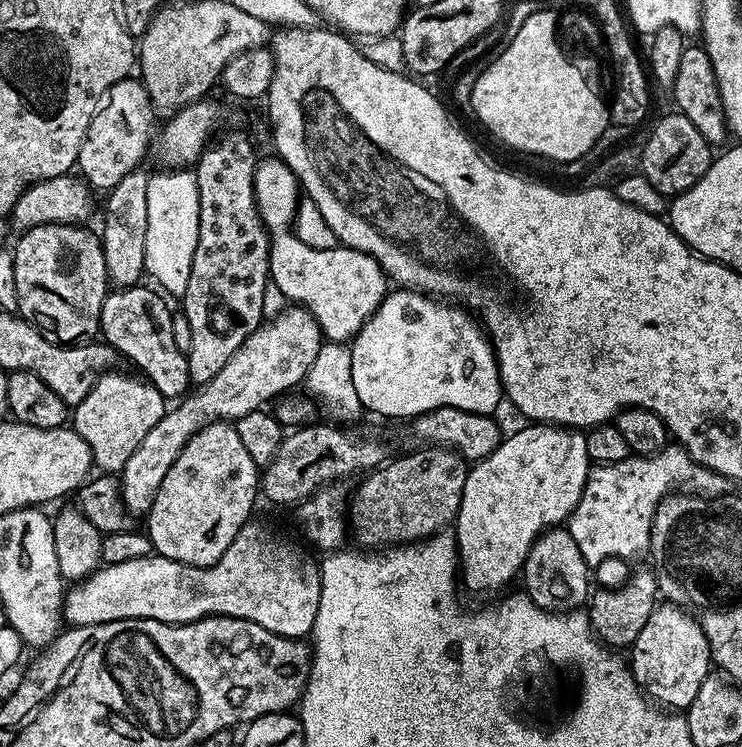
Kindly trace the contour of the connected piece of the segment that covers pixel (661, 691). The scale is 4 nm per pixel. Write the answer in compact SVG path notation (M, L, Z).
M667 602L661 603L650 614L646 626L642 626L642 634L638 634L630 646L631 652L632 677L657 705L668 710L688 709L713 667L710 646L700 623L684 609Z

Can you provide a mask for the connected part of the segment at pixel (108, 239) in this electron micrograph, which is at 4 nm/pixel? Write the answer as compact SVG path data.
M137 170L126 174L122 182L118 182L113 188L107 189L108 201L104 204L104 229L99 229L98 235L101 244L104 245L104 257L106 258L106 270L109 281L116 288L130 288L141 283L140 275L146 272L146 186L149 173Z

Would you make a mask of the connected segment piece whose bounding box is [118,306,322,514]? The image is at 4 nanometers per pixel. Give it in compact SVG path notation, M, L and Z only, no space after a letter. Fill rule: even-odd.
M288 306L285 312L270 320L261 323L254 334L230 354L230 362L226 362L214 378L199 385L196 393L185 395L177 408L169 407L158 426L142 438L141 445L134 450L118 478L124 506L129 513L147 514L154 502L154 494L158 494L158 486L162 486L162 478L166 478L166 470L170 470L186 442L190 442L198 430L208 424L234 422L244 414L259 412L268 403L271 405L277 398L291 393L295 384L305 383L322 343L319 322L303 306Z

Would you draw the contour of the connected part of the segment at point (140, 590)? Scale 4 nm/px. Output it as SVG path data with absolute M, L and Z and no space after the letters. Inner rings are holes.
M249 522L242 526L242 530L238 530L226 554L222 554L222 558L218 558L218 562L208 568L195 568L155 554L146 558L134 558L131 562L104 564L87 580L81 580L67 589L62 616L69 625L77 628L119 620L157 620L167 624L189 624L207 616L229 616L254 622L279 636L304 638L311 633L314 618L318 618L321 575L322 569L302 549L279 540L266 525Z

